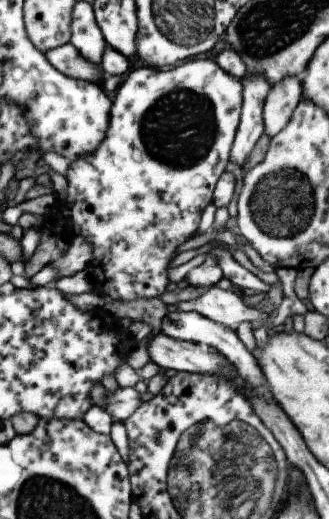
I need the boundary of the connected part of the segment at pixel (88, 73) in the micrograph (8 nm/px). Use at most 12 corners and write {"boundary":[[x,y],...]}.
{"boundary":[[70,43],[44,52],[69,78],[101,83],[101,66],[80,56]]}

